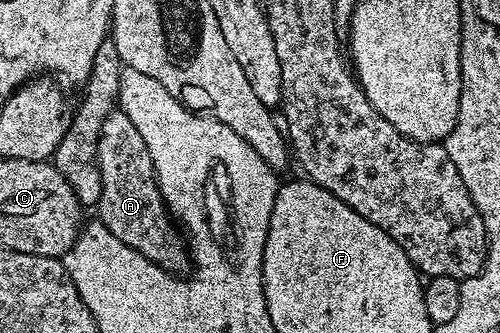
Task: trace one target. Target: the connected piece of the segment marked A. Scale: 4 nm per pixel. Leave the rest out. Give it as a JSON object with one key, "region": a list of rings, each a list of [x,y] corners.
{"region":[[[120,109],[110,111],[107,118],[101,123],[100,137],[97,142],[97,162],[100,165],[100,199],[95,208],[96,218],[102,223],[113,237],[122,241],[129,248],[135,249],[141,256],[159,264],[165,271],[181,273],[186,265],[190,264],[188,248],[180,234],[173,236],[172,218],[168,207],[161,199],[161,191],[157,187],[157,181],[153,175],[151,157],[143,145],[143,137],[135,129],[131,119]]]}

